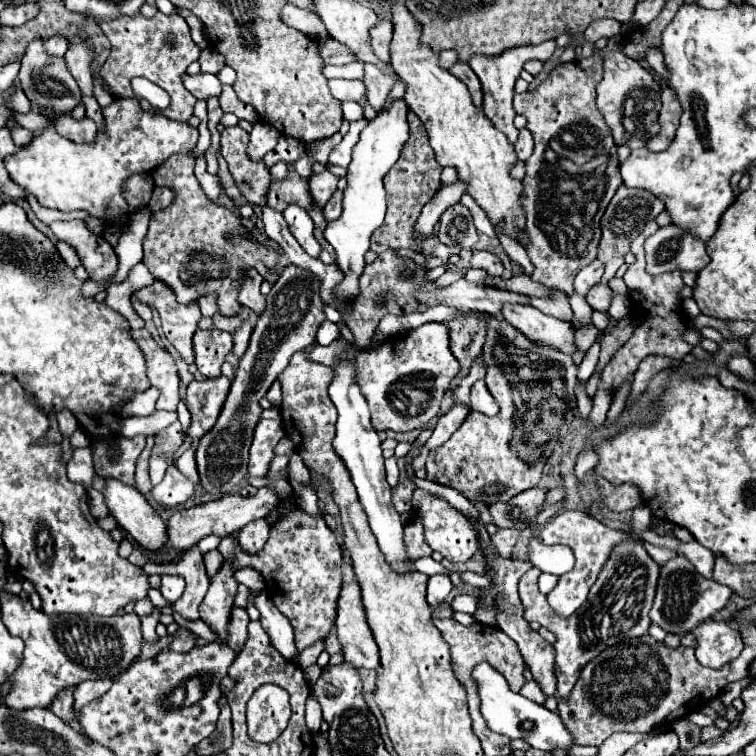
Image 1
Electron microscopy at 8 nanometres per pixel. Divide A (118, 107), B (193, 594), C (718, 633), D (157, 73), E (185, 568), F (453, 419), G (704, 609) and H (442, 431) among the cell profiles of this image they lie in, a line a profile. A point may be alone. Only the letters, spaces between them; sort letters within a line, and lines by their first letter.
A
B E
C
D
F H
G

